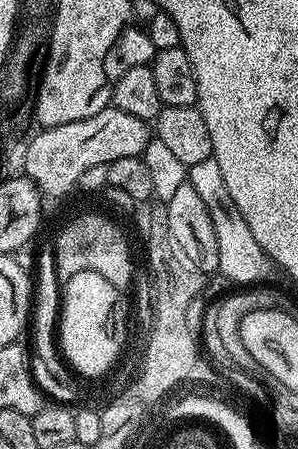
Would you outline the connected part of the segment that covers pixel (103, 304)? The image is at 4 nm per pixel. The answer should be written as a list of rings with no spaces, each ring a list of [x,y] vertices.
[[[75,272],[70,278],[67,292],[60,294],[60,353],[78,375],[86,374],[87,379],[97,380],[97,370],[105,370],[113,362],[117,342],[121,342],[121,302],[117,302],[113,286],[101,282],[97,274]]]

